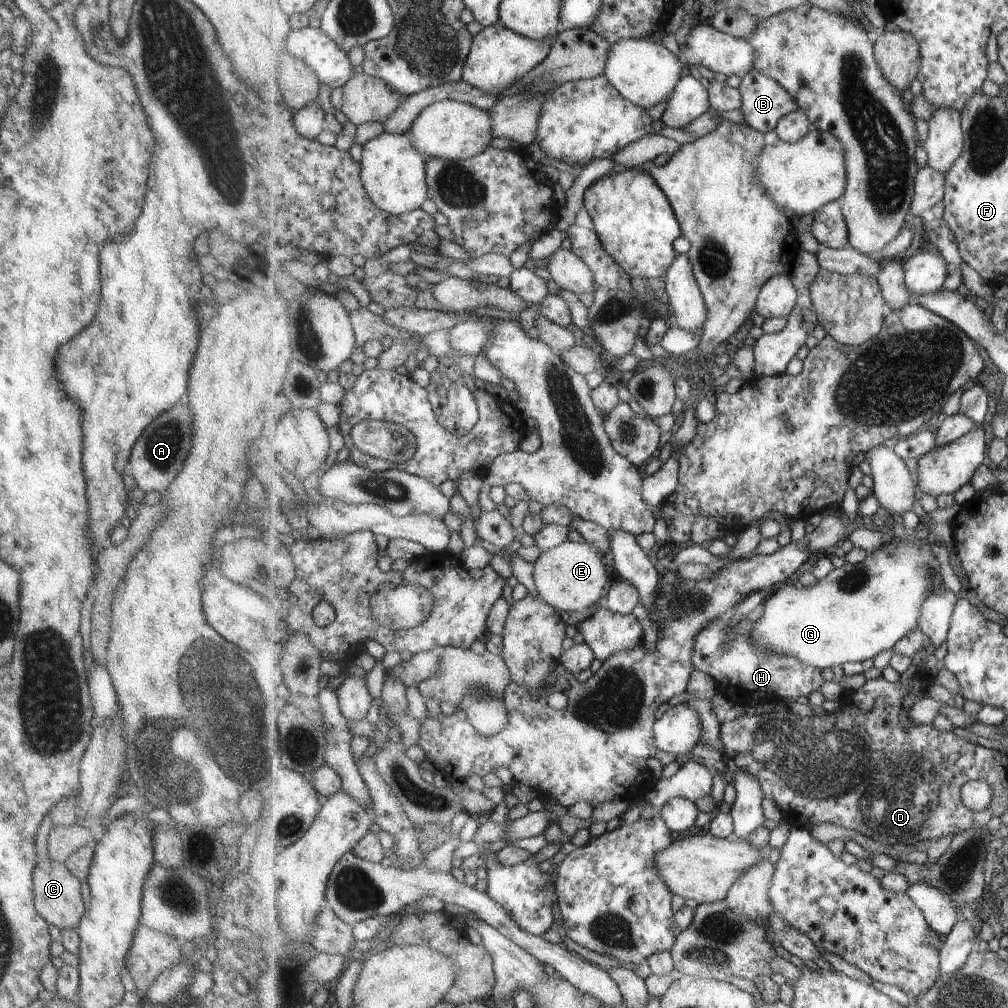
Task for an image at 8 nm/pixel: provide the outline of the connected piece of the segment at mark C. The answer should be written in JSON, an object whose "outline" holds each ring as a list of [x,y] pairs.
{"outline":[[[43,858],[36,861],[31,873],[32,903],[35,912],[48,924],[59,930],[76,928],[84,911],[81,901],[81,883],[73,876],[64,863]]]}

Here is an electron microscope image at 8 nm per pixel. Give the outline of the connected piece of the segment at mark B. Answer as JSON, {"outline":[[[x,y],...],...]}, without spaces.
{"outline":[[[759,71],[741,77],[739,90],[745,122],[762,133],[776,130],[784,116],[800,109],[797,99],[780,82]]]}

